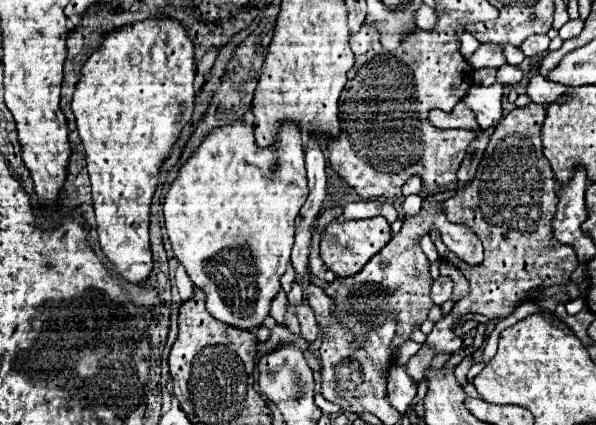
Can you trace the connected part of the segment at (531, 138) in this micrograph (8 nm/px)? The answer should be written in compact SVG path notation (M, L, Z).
M539 103L517 107L501 119L489 139L475 179L457 189L455 195L443 203L441 211L451 223L467 225L481 239L485 249L481 265L463 265L461 259L445 247L441 233L437 229L429 231L441 261L455 265L465 275L471 289L427 335L425 345L435 353L453 353L461 347L461 337L457 337L451 327L463 313L481 313L489 319L505 317L531 289L563 285L579 265L573 247L559 243L549 225L557 205L557 193L555 175L541 147L543 119L545 105Z

